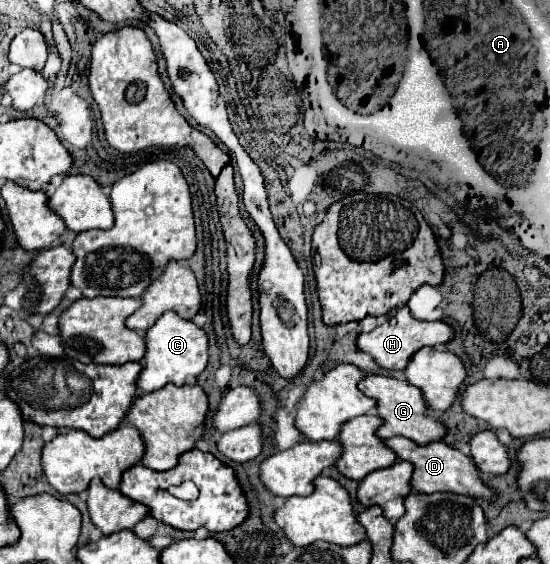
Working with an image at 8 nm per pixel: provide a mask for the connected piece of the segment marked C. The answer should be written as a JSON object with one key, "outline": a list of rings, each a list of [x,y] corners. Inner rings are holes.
{"outline":[[[166,311],[156,319],[156,323],[146,331],[146,353],[142,357],[142,371],[136,379],[136,387],[142,393],[156,391],[166,383],[184,385],[186,379],[200,375],[208,363],[208,337],[192,321],[180,319],[174,311]]]}

